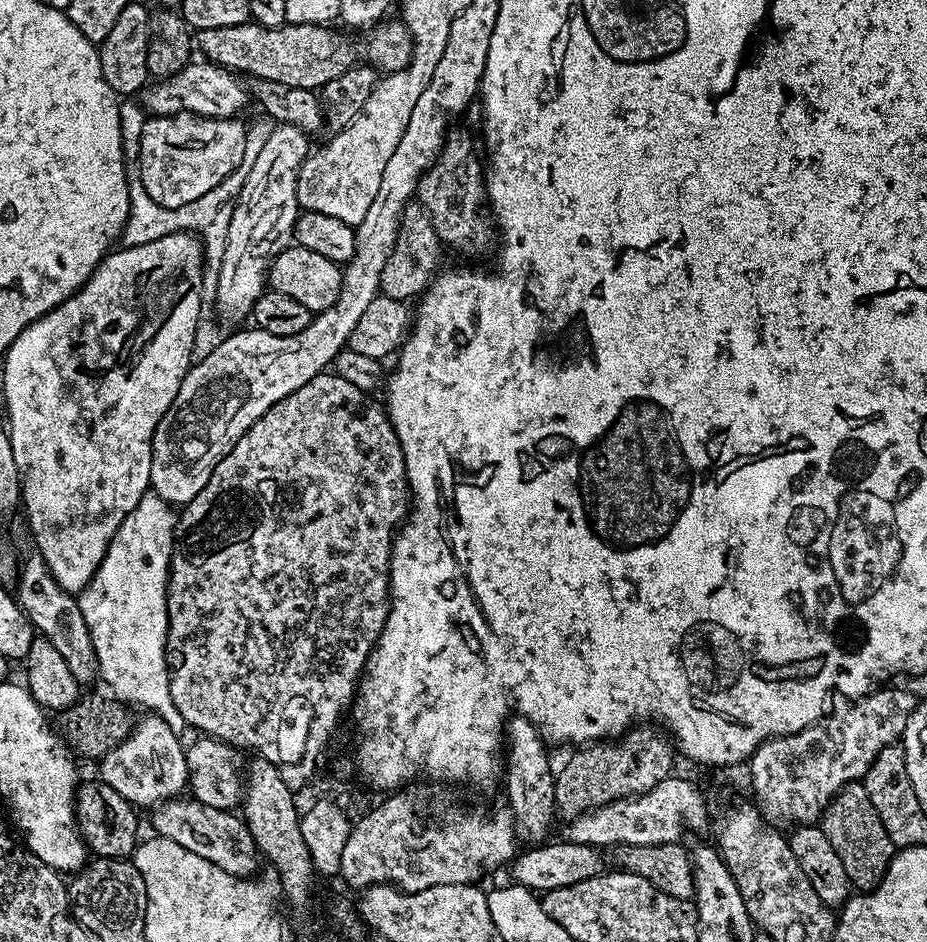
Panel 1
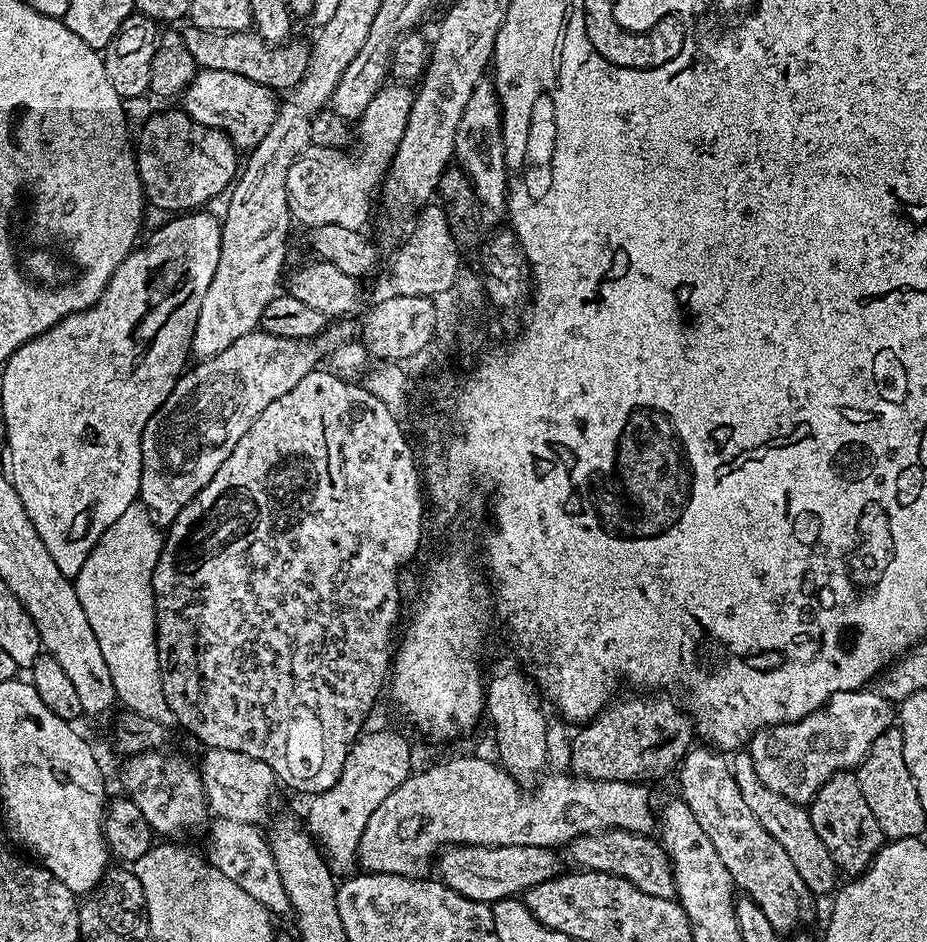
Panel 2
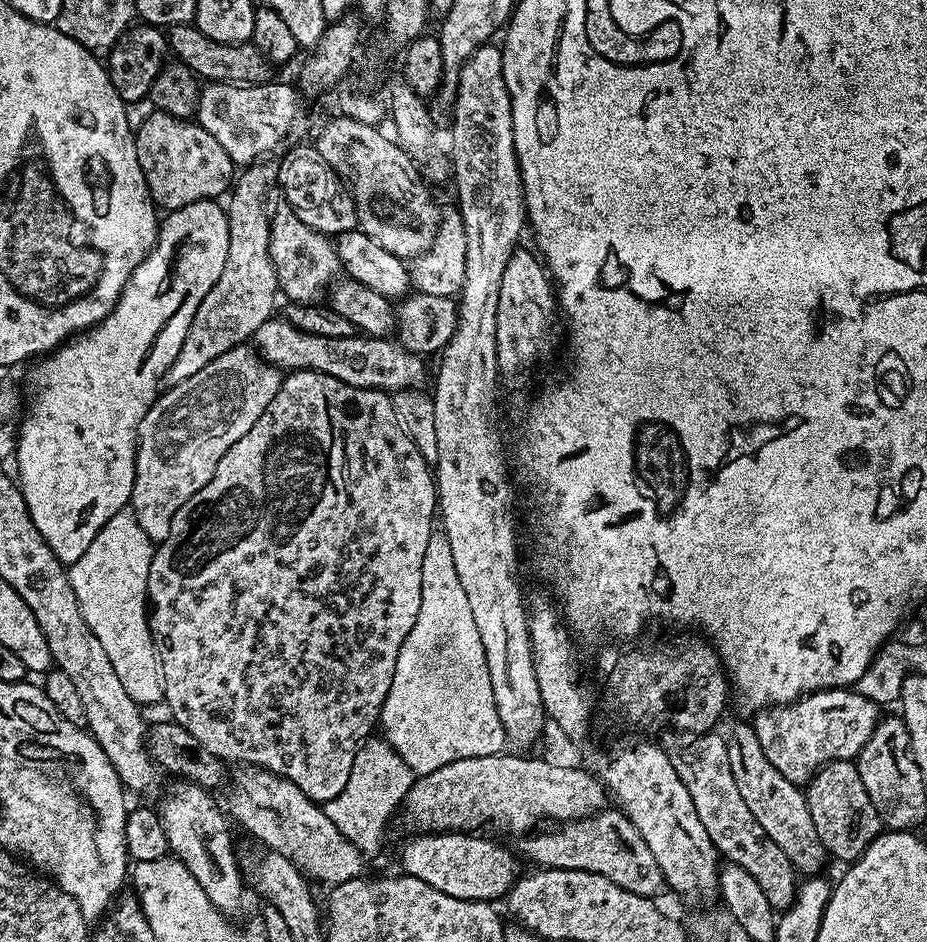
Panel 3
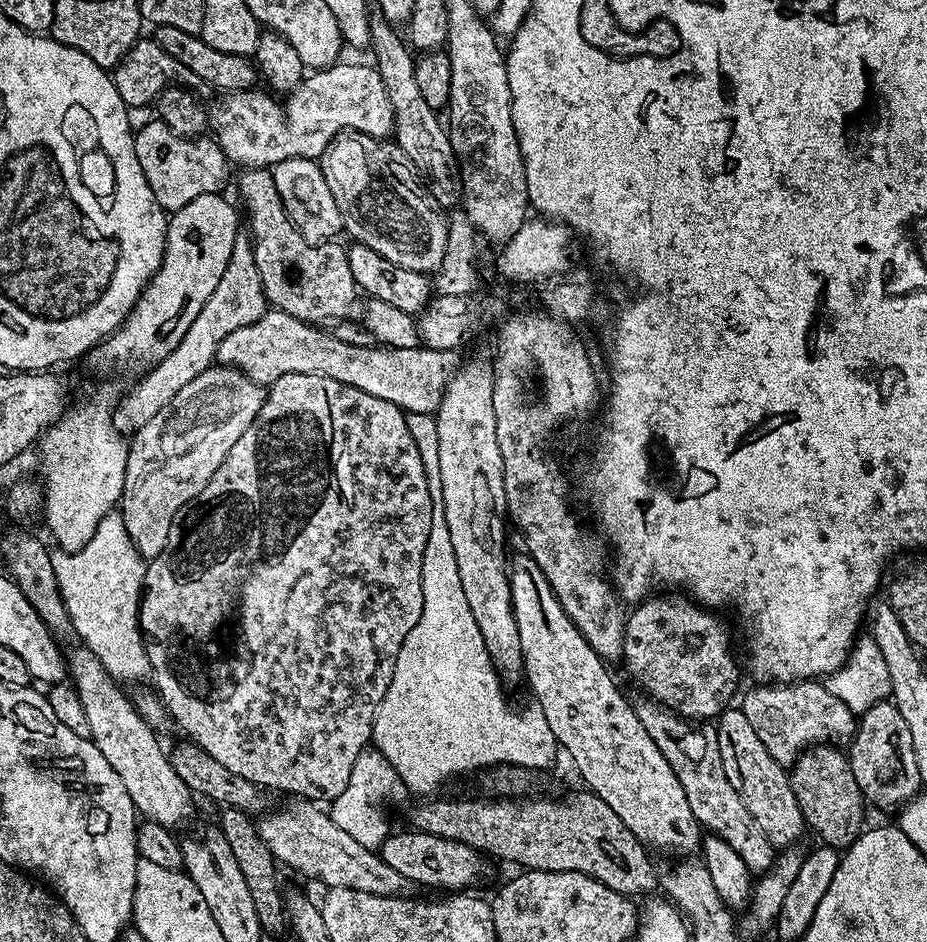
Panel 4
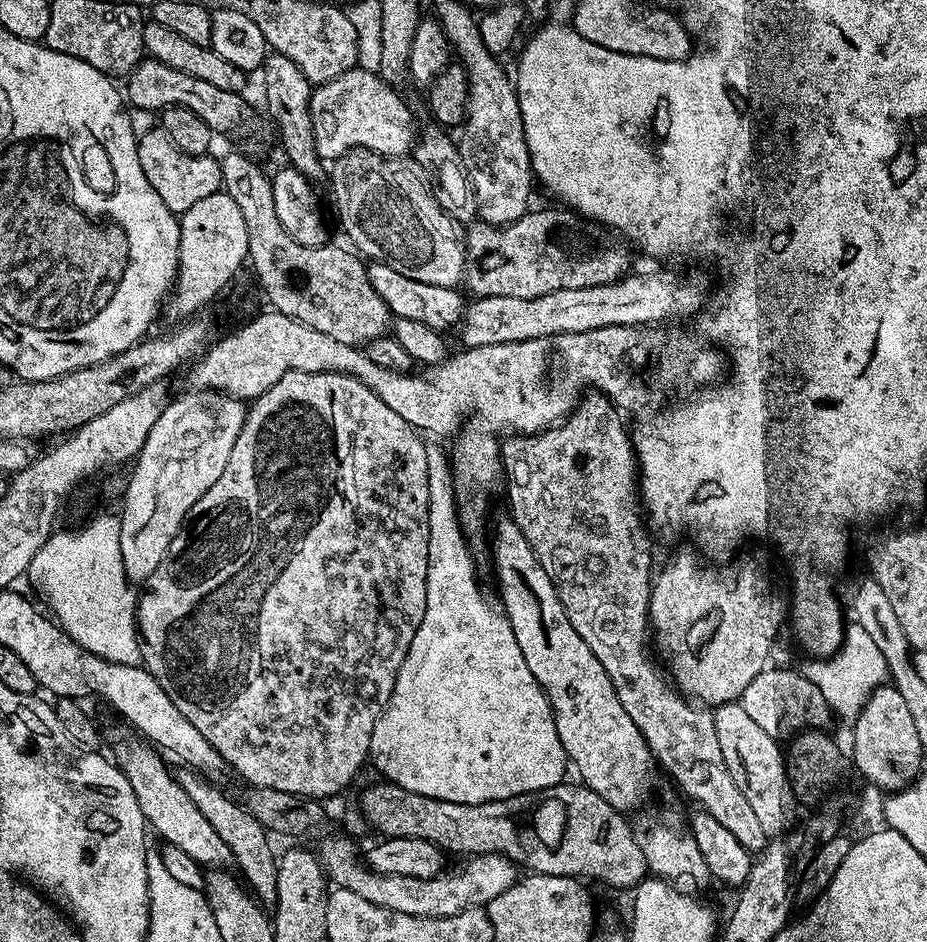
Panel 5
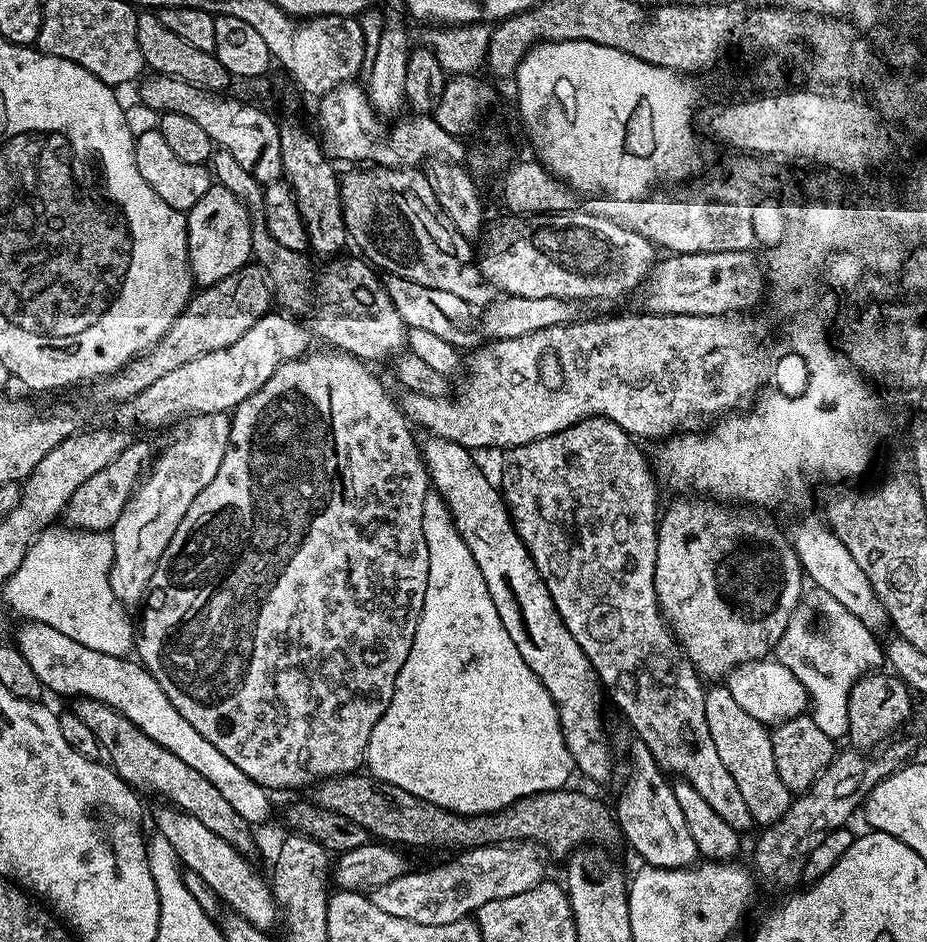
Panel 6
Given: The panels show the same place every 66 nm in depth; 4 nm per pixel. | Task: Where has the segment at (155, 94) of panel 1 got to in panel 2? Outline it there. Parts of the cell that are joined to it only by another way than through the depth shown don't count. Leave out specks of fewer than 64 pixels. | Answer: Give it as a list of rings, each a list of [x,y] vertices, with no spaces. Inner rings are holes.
[[[200,70],[197,71],[194,82],[190,82],[190,86],[183,94],[182,110],[194,122],[224,132],[237,149],[251,150],[258,146],[258,142],[262,142],[262,138],[266,138],[266,130],[270,130],[274,122],[278,111],[276,96],[277,93],[273,89],[258,82],[250,82],[250,78],[242,78],[242,74],[230,74],[227,70]]]

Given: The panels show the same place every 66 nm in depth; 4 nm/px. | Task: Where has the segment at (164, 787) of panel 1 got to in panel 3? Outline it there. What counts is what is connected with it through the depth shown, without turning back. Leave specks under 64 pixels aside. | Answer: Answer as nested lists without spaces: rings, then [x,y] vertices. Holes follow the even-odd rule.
[[[180,782],[176,789],[158,804],[160,822],[166,830],[171,855],[181,860],[198,878],[198,886],[206,890],[206,898],[214,902],[219,912],[233,914],[244,904],[246,881],[240,871],[238,854],[232,850],[232,836],[228,833],[229,817],[225,809],[216,805],[211,791],[197,784]]]

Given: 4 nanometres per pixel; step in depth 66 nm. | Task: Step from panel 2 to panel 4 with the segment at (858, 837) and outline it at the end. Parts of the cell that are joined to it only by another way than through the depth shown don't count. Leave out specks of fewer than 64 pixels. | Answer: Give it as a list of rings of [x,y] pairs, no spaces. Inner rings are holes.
[[[836,746],[808,748],[791,765],[790,777],[794,797],[801,807],[805,825],[811,831],[813,828],[829,848],[843,850],[855,843],[866,828],[866,801],[854,778],[854,770],[850,770],[847,755]]]

